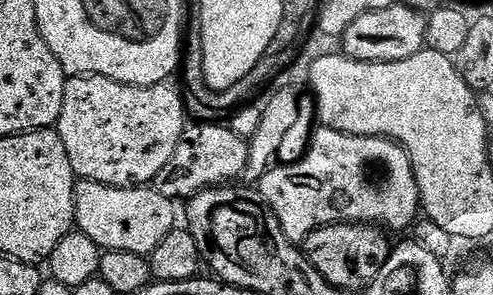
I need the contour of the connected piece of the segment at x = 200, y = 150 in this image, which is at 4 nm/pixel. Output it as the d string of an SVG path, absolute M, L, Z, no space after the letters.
M194 123L182 134L180 143L167 163L166 169L154 176L152 187L160 195L171 199L189 199L205 189L222 187L233 177L241 178L246 172L250 147L247 138L236 135L222 123Z

